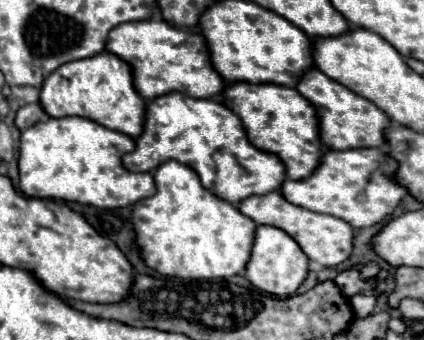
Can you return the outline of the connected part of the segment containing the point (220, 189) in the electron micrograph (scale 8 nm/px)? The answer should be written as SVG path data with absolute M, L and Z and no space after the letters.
M168 92L146 104L144 130L136 138L134 152L122 156L122 166L130 172L152 172L166 160L176 160L176 162L196 170L196 174L200 176L206 190L210 190L214 196L218 196L234 206L252 194L268 194L272 190L278 190L286 178L284 164L280 162L280 158L254 148L246 138L240 118L230 108L226 108L224 104L220 104L216 100L190 98L180 92Z

